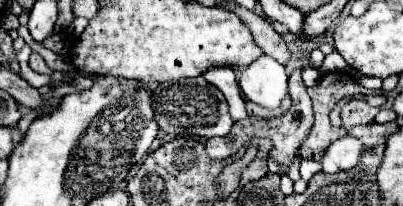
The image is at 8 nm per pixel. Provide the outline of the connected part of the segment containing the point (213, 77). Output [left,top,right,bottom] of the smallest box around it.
[204,67,248,121]

